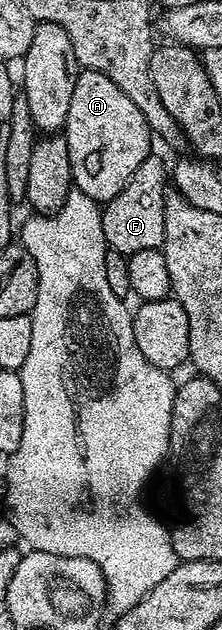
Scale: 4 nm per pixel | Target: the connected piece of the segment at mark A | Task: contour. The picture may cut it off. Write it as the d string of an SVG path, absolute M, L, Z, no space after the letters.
M78 71L75 94L71 94L71 106L73 108L67 110L67 122L63 135L67 138L67 150L71 154L74 189L98 202L115 198L115 194L119 194L119 190L127 186L131 174L139 170L139 162L143 162L151 154L151 148L149 148L151 133L147 122L143 114L139 114L139 106L135 106L135 102L131 102L131 98L107 74L99 72Z

